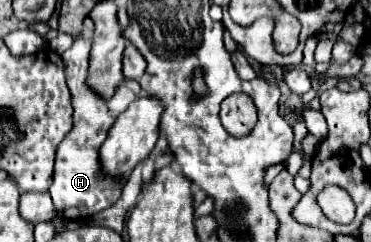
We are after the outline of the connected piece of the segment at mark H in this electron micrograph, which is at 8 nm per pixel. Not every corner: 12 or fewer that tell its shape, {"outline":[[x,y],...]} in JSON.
{"outline":[[91,40],[61,56],[73,130],[57,148],[49,188],[63,218],[87,220],[117,202],[123,178],[101,170],[113,124],[87,86]]}

